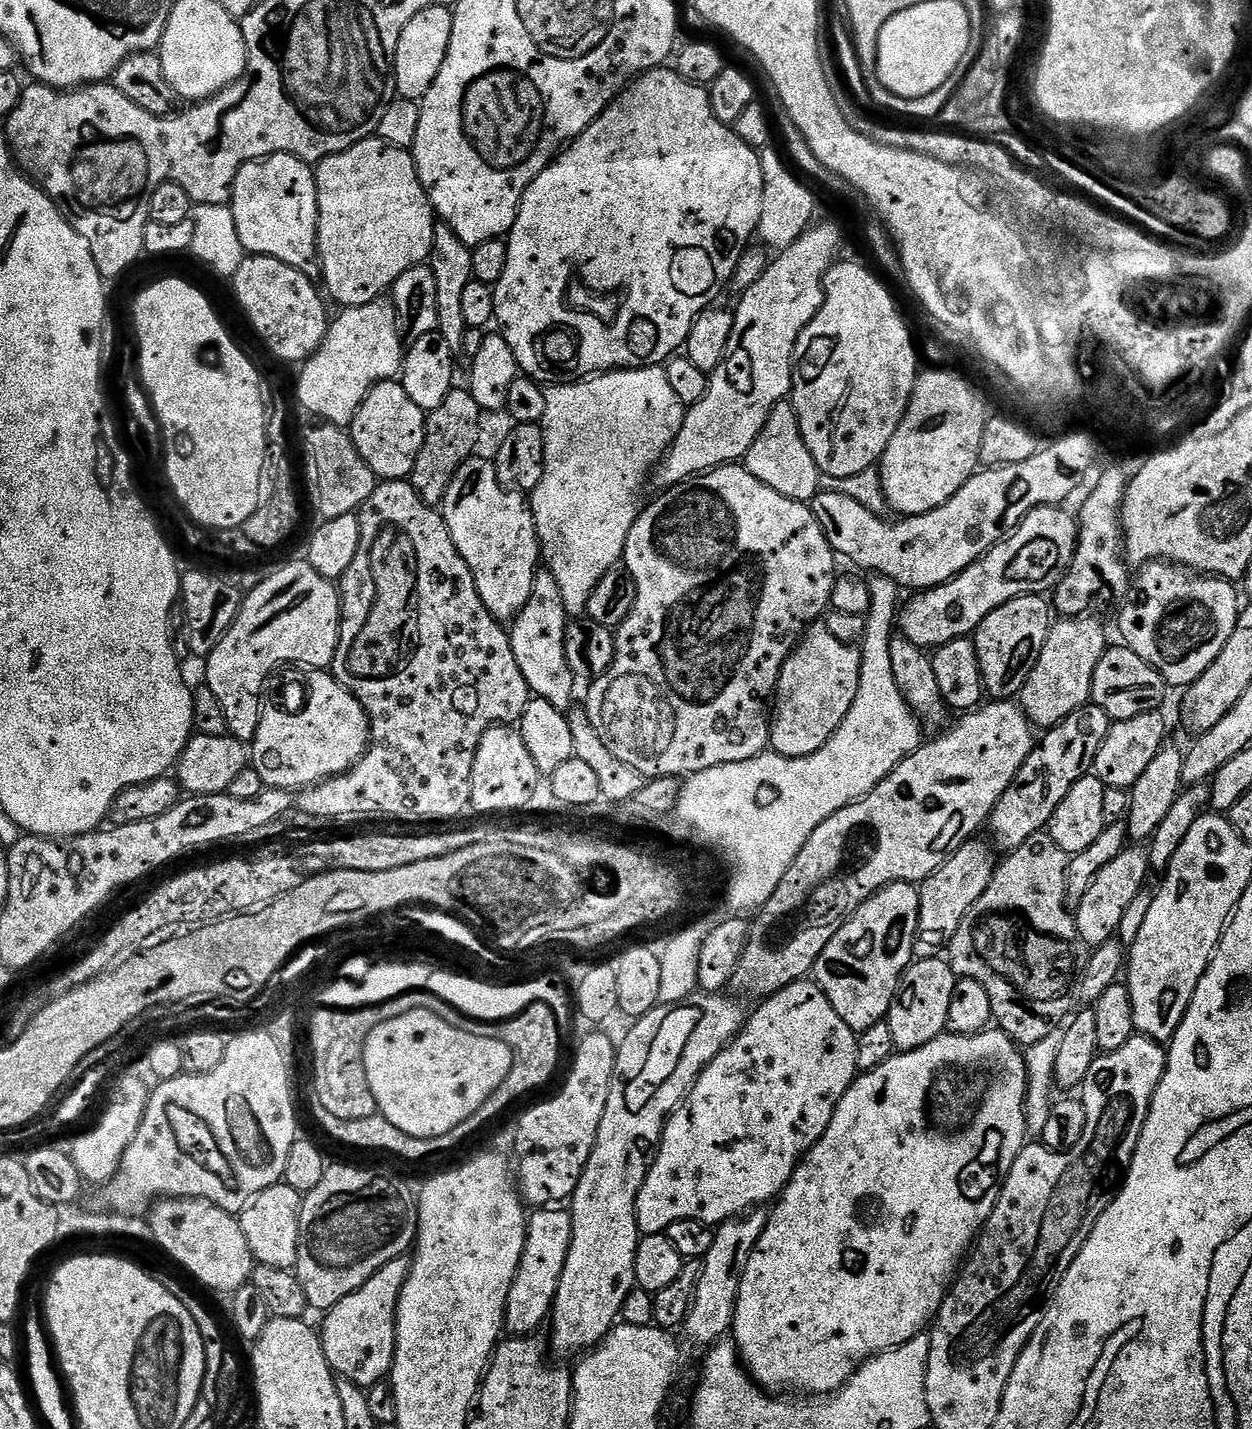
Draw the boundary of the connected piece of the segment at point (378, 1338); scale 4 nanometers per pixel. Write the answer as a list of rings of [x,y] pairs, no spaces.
[[[401,1258],[386,1262],[367,1280],[354,1294],[346,1294],[342,1302],[338,1302],[323,1317],[324,1325],[319,1325],[318,1331],[322,1342],[322,1354],[326,1354],[326,1362],[339,1379],[354,1382],[365,1390],[381,1383],[391,1373],[396,1349],[396,1307],[402,1294],[402,1286],[408,1277],[409,1261]]]

